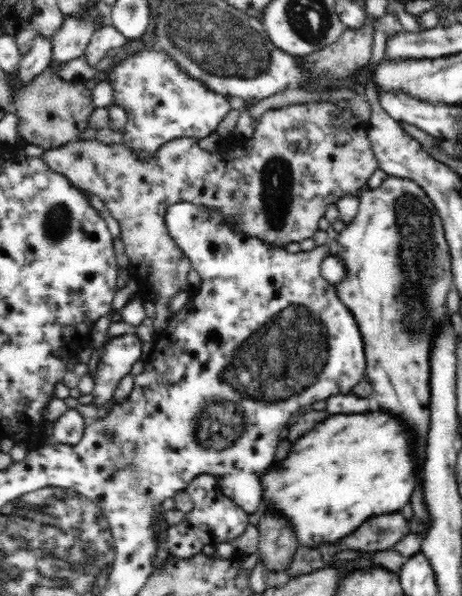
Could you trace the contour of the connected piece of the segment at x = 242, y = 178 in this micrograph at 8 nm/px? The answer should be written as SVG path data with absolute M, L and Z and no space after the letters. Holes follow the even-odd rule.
M312 101L305 104L292 104L281 109L266 111L260 117L257 128L251 138L243 138L234 132L224 138L216 138L216 148L212 152L202 150L198 146L198 139L193 137L178 137L168 143L164 143L153 158L140 159L131 151L130 147L124 147L121 143L104 145L95 139L74 140L62 147L46 150L41 158L48 167L68 178L68 181L84 193L90 193L99 197L110 211L110 215L118 221L124 242L126 255L130 258L131 271L138 280L150 283L153 291L156 291L155 318L153 319L154 331L159 334L168 325L172 313L169 303L171 299L182 290L190 289L188 285L188 272L191 269L190 260L178 247L174 239L168 234L164 217L167 209L176 203L194 202L198 206L212 208L226 216L226 222L240 232L242 236L250 236L264 240L267 244L276 244L285 247L288 243L298 243L304 239L314 237L318 231L318 221L324 217L326 208L330 204L336 204L345 194L357 195L358 189L368 183L372 173L379 168L378 160L372 151L372 144L366 137L368 123L356 117L351 109L341 110L336 104L324 101ZM300 117L306 117L310 123L320 123L318 127L350 127L350 141L338 143L334 141L334 133L318 145L320 157L312 159L312 151L308 155L300 155L298 147L294 149L286 141L286 131L290 127L296 127L304 123Z

